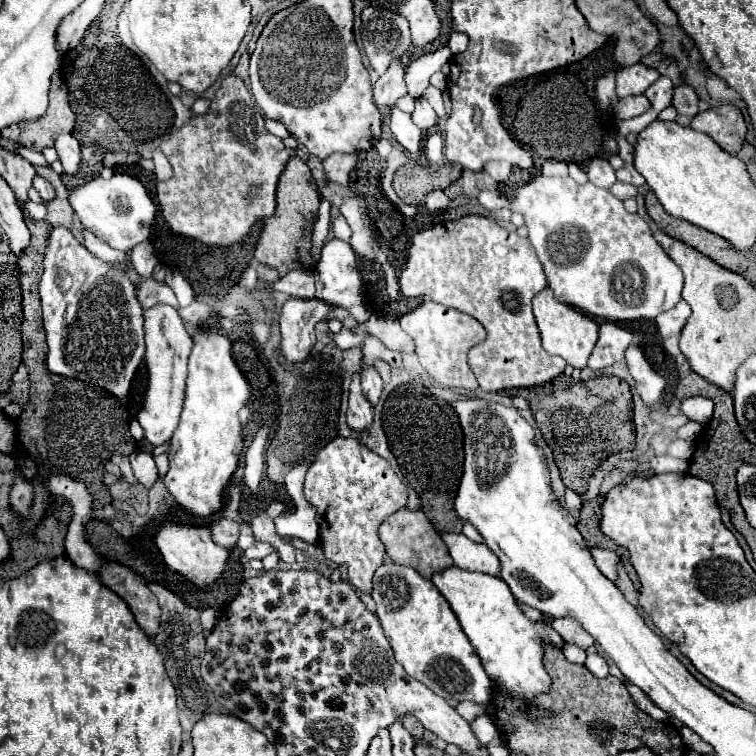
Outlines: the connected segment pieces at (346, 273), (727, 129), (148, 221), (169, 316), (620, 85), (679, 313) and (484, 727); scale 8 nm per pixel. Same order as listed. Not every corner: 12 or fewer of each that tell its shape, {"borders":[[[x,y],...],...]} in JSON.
{"borders":[[[328,240],[316,266],[316,298],[370,318],[356,254]],[[734,104],[698,112],[690,128],[736,154],[746,122]],[[128,174],[68,190],[82,226],[116,250],[150,238],[156,206]],[[178,310],[144,312],[148,390],[136,418],[152,446],[180,424],[192,338]],[[644,64],[620,68],[616,96],[636,96],[660,78]],[[680,300],[672,310],[656,316],[664,338],[678,334],[690,316],[690,306]],[[476,718],[470,726],[488,744],[498,736],[492,718]]]}

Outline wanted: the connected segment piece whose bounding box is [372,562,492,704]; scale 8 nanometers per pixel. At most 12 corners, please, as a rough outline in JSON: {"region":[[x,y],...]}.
{"region":[[386,562],[372,598],[396,662],[454,704],[490,680],[430,580]]}

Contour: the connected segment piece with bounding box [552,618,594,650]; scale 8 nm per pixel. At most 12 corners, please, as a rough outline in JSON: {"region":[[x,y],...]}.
{"region":[[558,618],[552,628],[564,642],[586,650],[594,638],[574,618]]}

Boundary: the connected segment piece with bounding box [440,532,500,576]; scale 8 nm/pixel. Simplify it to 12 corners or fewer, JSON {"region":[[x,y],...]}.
{"region":[[440,534],[458,568],[500,576],[486,544]]}

